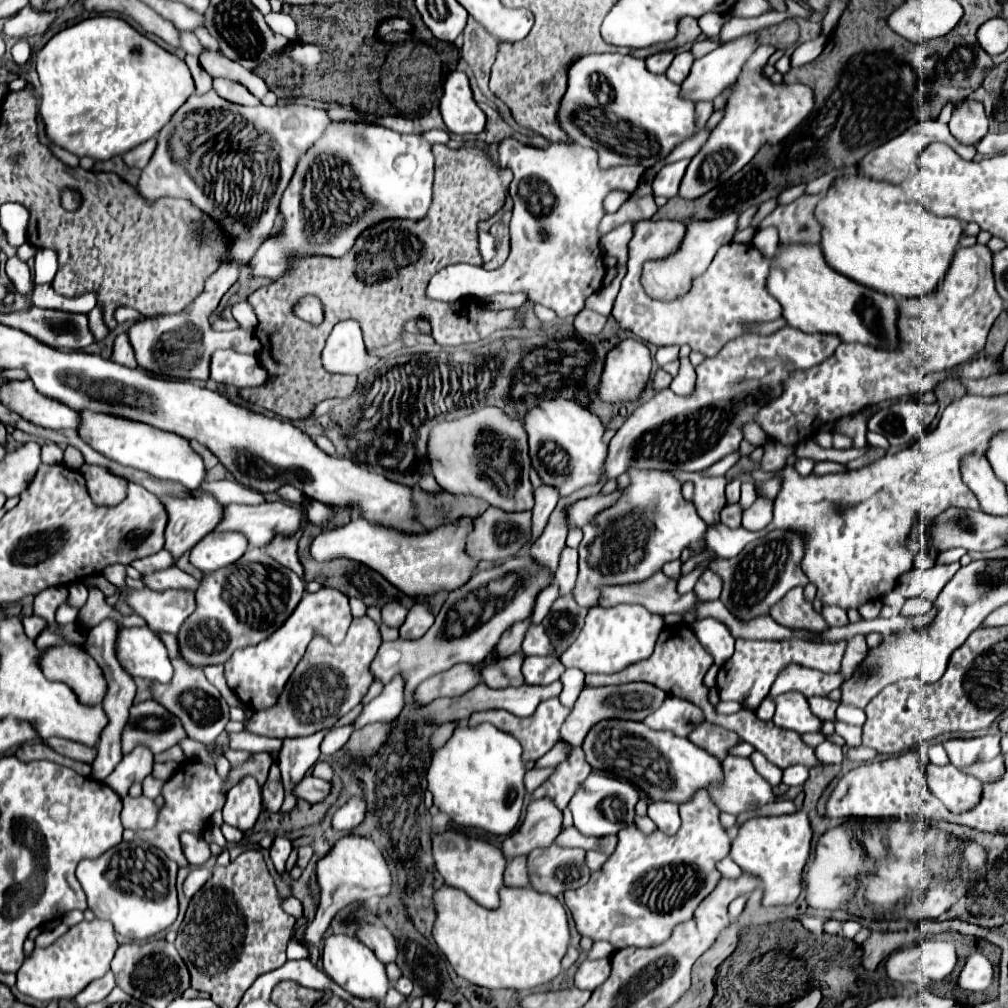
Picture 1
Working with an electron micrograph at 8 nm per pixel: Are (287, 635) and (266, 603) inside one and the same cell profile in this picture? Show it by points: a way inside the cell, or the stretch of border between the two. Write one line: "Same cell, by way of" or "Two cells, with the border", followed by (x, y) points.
Two cells, with the border (259, 643), (267, 640), (267, 637), (270, 637), (279, 627), (283, 626), (283, 623), (289, 619), (291, 613), (297, 608), (299, 602)

